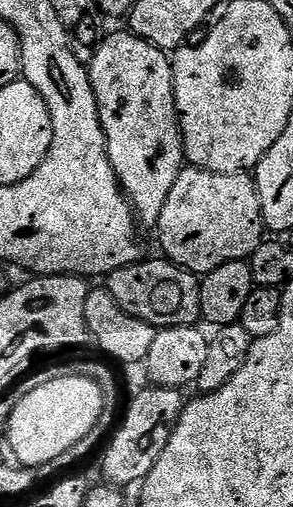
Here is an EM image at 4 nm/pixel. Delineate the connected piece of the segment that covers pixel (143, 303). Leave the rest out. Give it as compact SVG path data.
M147 258L124 269L116 269L111 275L105 276L106 290L124 313L152 325L155 329L195 326L202 319L199 276L177 267L165 258L157 258Z

